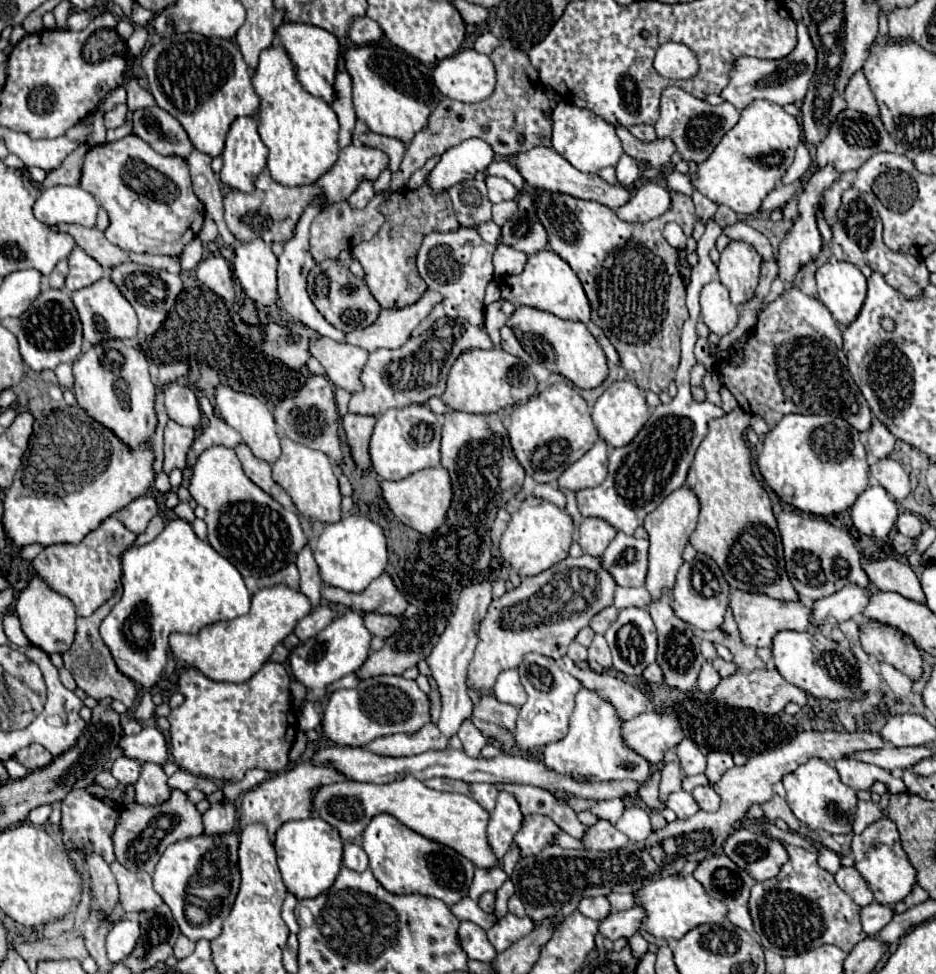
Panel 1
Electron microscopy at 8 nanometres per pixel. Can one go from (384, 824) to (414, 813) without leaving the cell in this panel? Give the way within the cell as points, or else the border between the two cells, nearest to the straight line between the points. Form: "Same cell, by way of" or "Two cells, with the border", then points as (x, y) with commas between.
Two cells, with the border (365, 828), (378, 813), (389, 813), (391, 816), (397, 817), (401, 824), (417, 833)

